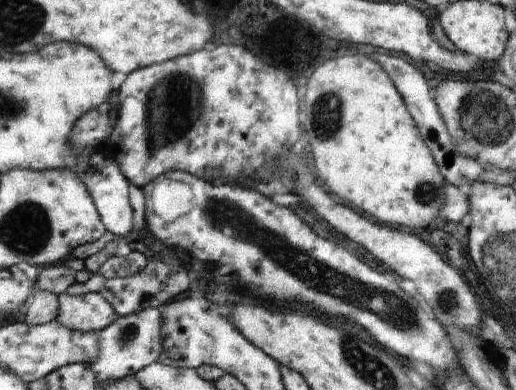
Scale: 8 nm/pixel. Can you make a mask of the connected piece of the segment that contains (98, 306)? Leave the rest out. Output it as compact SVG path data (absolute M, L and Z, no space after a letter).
M67 292L58 295L57 323L80 332L98 332L111 325L118 314L99 292L70 296Z

